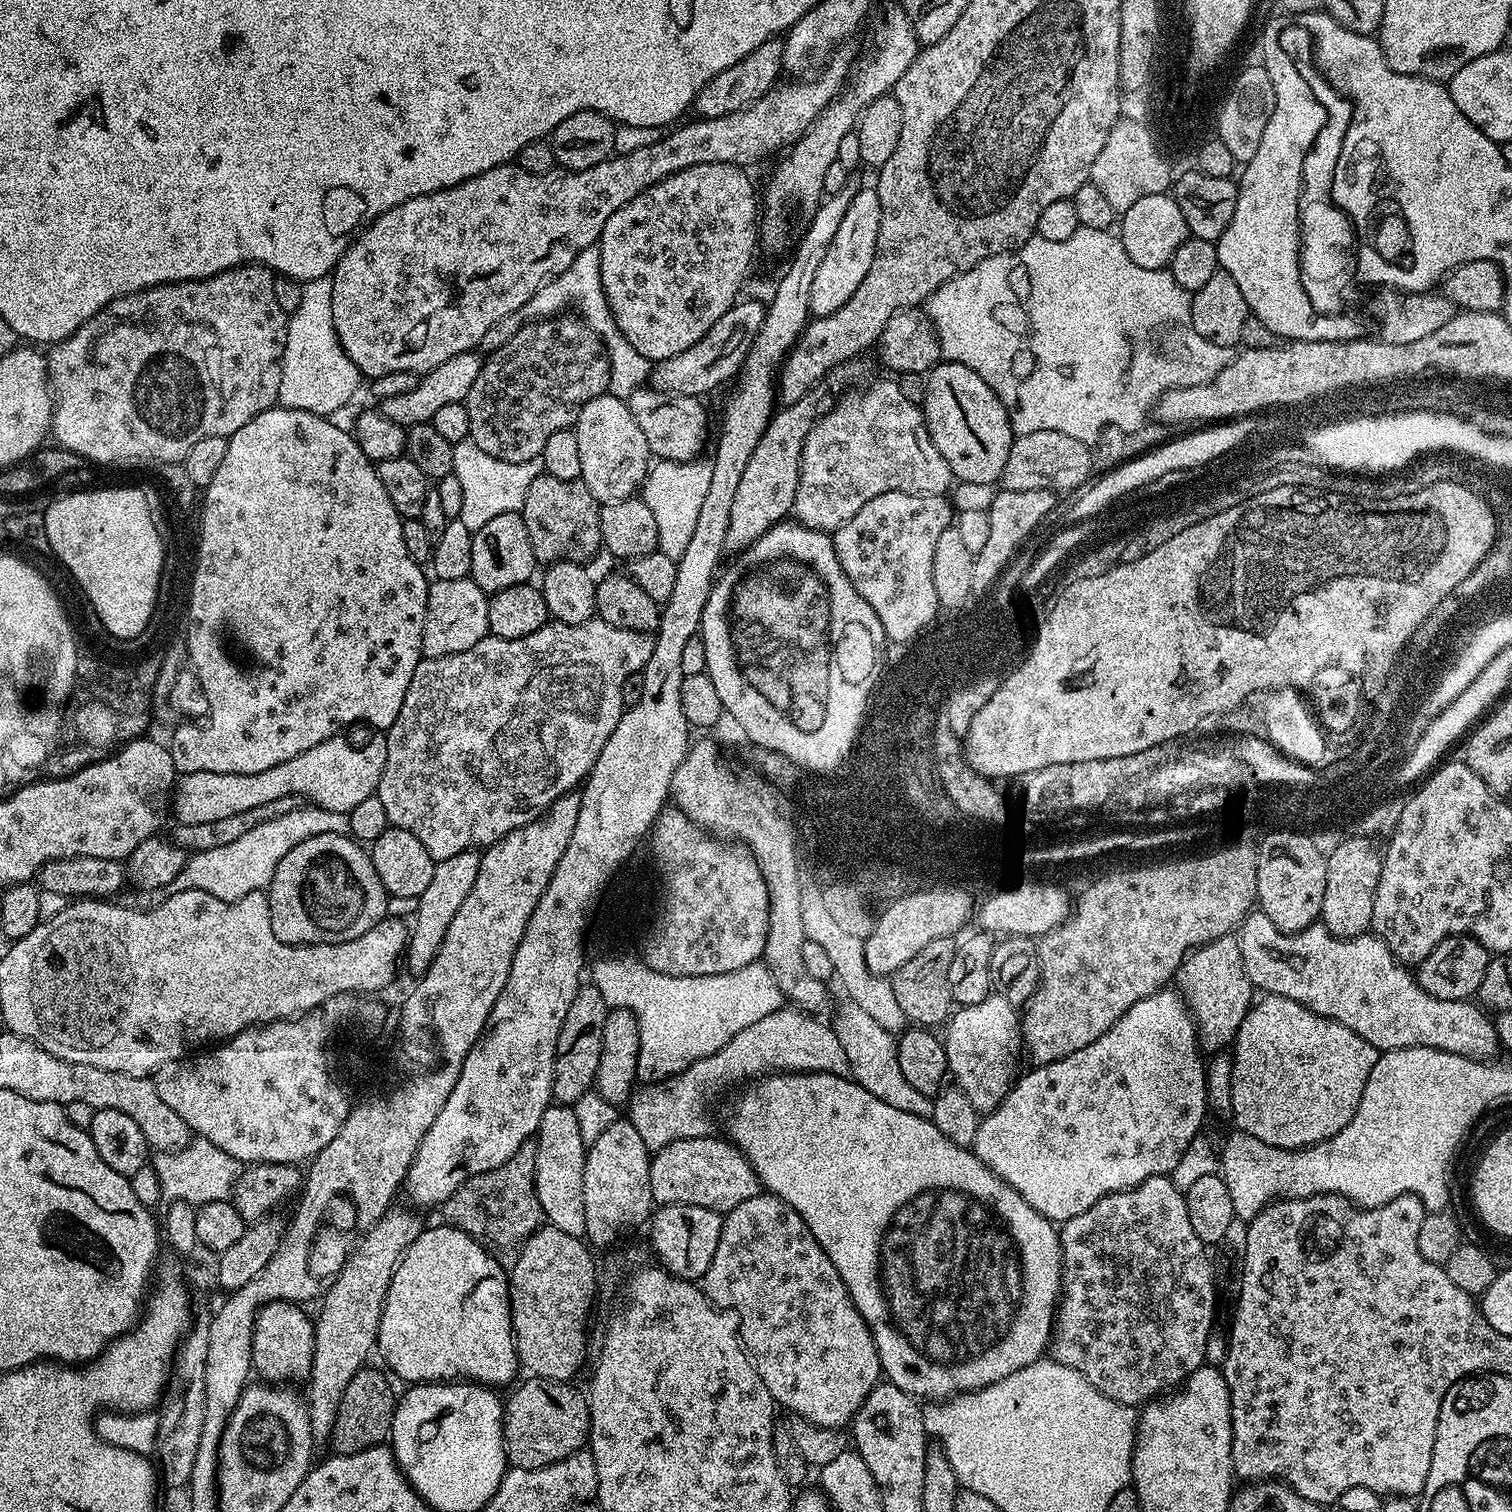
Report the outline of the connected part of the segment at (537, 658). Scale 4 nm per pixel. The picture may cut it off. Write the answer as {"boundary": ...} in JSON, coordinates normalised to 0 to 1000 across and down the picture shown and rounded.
{"boundary":[[[392,409],[384,413],[363,411],[353,417],[353,419],[348,419],[348,422],[335,423],[323,419],[316,425],[316,427],[306,430],[306,433],[298,433],[286,437],[278,435],[274,443],[274,448],[271,448],[266,470],[263,470],[263,475],[261,475],[259,479],[255,482],[255,508],[253,510],[248,526],[251,527],[257,546],[271,549],[271,552],[274,552],[274,554],[282,560],[286,568],[290,569],[300,567],[300,565],[322,562],[341,548],[353,544],[353,541],[356,541],[367,529],[383,522],[388,516],[396,499],[398,499],[398,493],[401,493],[403,485],[406,485],[406,480],[409,480],[414,470],[411,464],[411,451],[425,445],[431,432],[431,425],[432,421],[428,418],[411,417],[409,414],[403,414],[400,410]]]}

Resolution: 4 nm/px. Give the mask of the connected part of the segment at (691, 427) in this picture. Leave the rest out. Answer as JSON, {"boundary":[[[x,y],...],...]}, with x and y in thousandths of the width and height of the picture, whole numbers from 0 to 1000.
{"boundary":[[[431,255],[421,257],[414,264],[415,271],[427,288],[429,300],[435,304],[456,305],[461,304],[468,287],[468,275],[465,265],[460,262],[440,261]]]}

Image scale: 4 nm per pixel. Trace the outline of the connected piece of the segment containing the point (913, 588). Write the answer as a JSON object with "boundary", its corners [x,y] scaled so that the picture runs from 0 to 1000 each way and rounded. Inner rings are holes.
{"boundary":[[[587,325],[581,327],[581,329],[575,329],[575,332],[562,343],[562,345],[550,353],[553,368],[560,382],[562,382],[565,390],[575,398],[578,406],[581,406],[581,411],[583,411],[585,421],[589,425],[591,423],[593,427],[597,427],[608,420],[620,405],[622,399],[618,390],[618,361],[623,351],[630,349],[630,347],[631,334],[626,327]]]}

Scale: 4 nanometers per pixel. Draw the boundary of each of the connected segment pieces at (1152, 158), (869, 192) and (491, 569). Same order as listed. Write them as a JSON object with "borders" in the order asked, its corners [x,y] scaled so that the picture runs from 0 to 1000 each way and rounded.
{"borders":[[[[739,79],[731,91],[731,97],[729,97],[729,102],[724,104],[721,120],[729,126],[729,129],[734,134],[739,142],[743,142],[750,134],[758,129],[772,128],[776,119],[776,109],[765,103],[759,89],[757,85],[751,81]]],[[[569,124],[567,128],[565,128],[565,134],[562,134],[562,137],[560,138],[560,142],[557,144],[557,147],[554,149],[554,155],[552,155],[552,160],[549,160],[549,165],[546,165],[546,171],[544,171],[544,176],[541,176],[541,181],[538,183],[537,190],[537,196],[536,202],[536,208],[548,209],[554,205],[561,198],[565,192],[567,192],[567,187],[575,181],[575,173],[578,173],[578,165],[581,163],[581,149],[583,147],[583,136],[581,134],[581,128],[579,124]]],[[[344,339],[329,340],[329,343],[324,343],[319,351],[312,353],[313,384],[321,393],[331,392],[337,388],[349,386],[353,383],[352,378],[356,376],[354,367],[351,361],[351,353],[348,353],[348,345]]]]}

